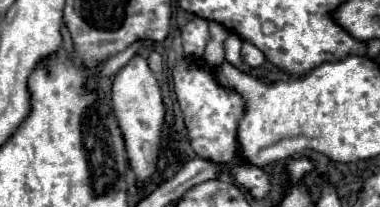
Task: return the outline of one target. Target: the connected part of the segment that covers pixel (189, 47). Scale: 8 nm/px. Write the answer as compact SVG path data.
M193 17L193 19L181 29L181 37L183 37L185 55L203 55L205 45L207 45L207 41L209 41L207 21L201 19L201 17Z

